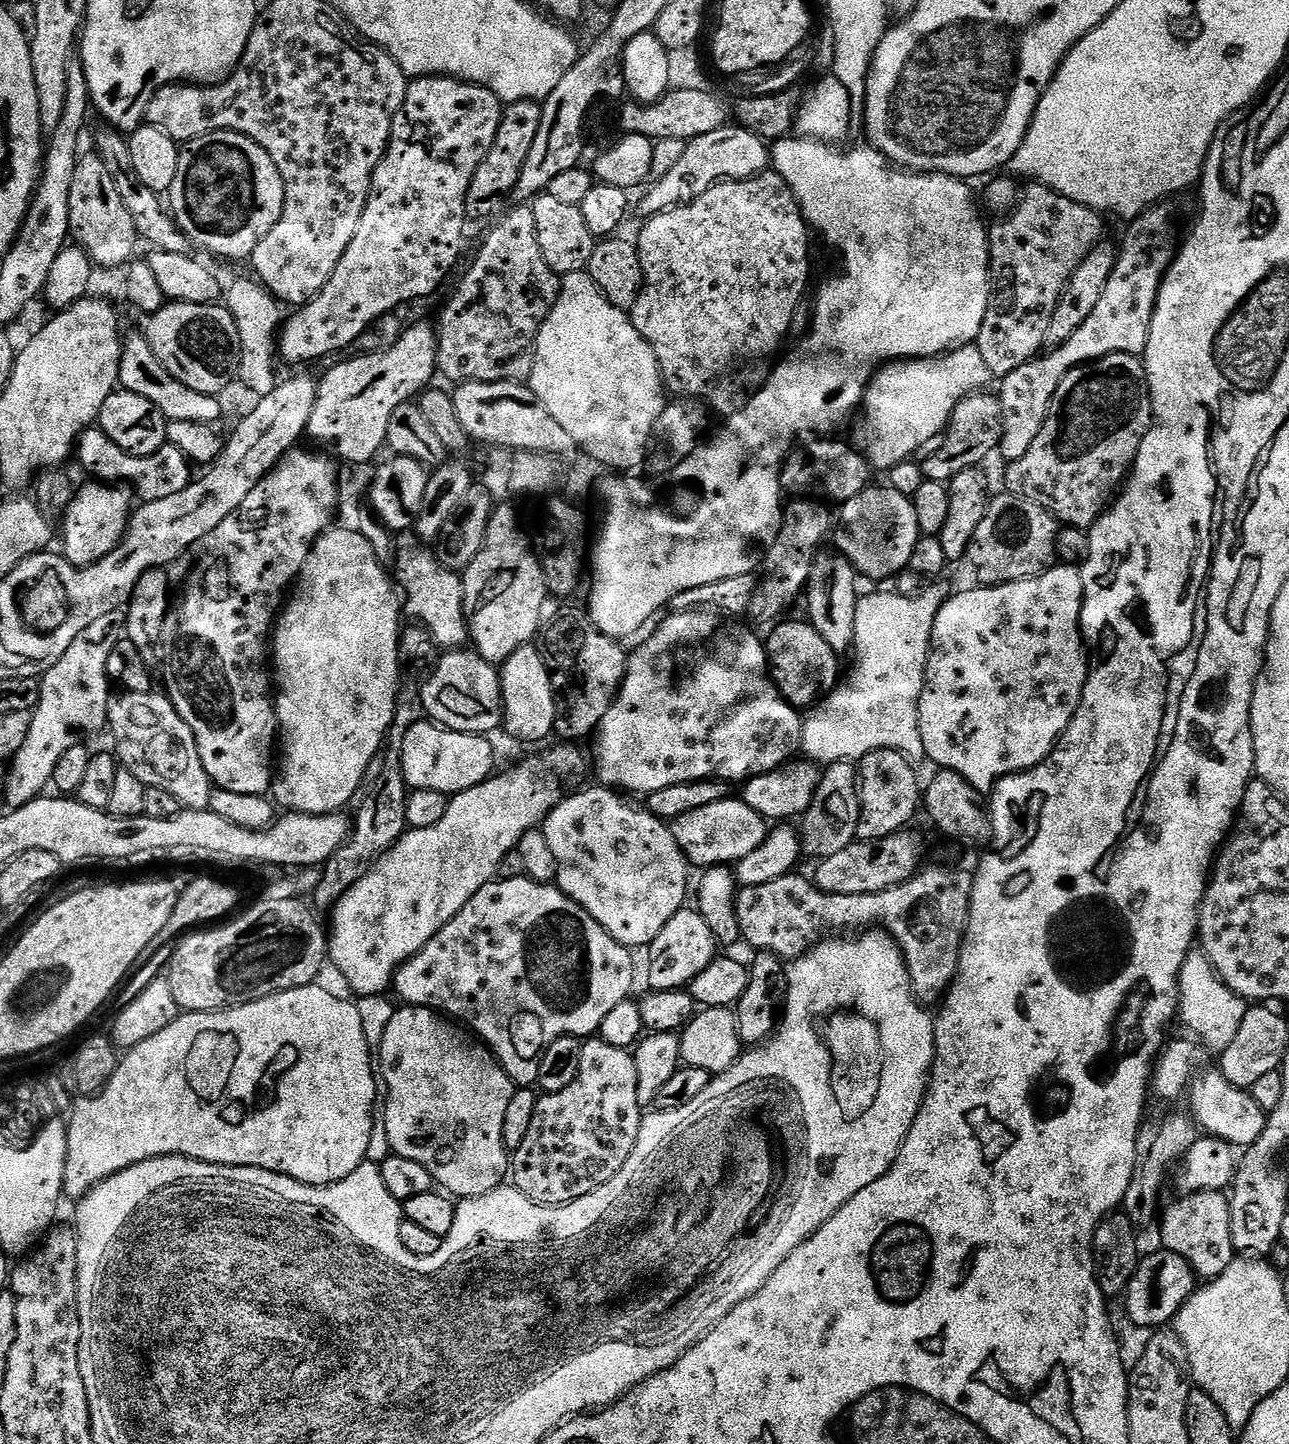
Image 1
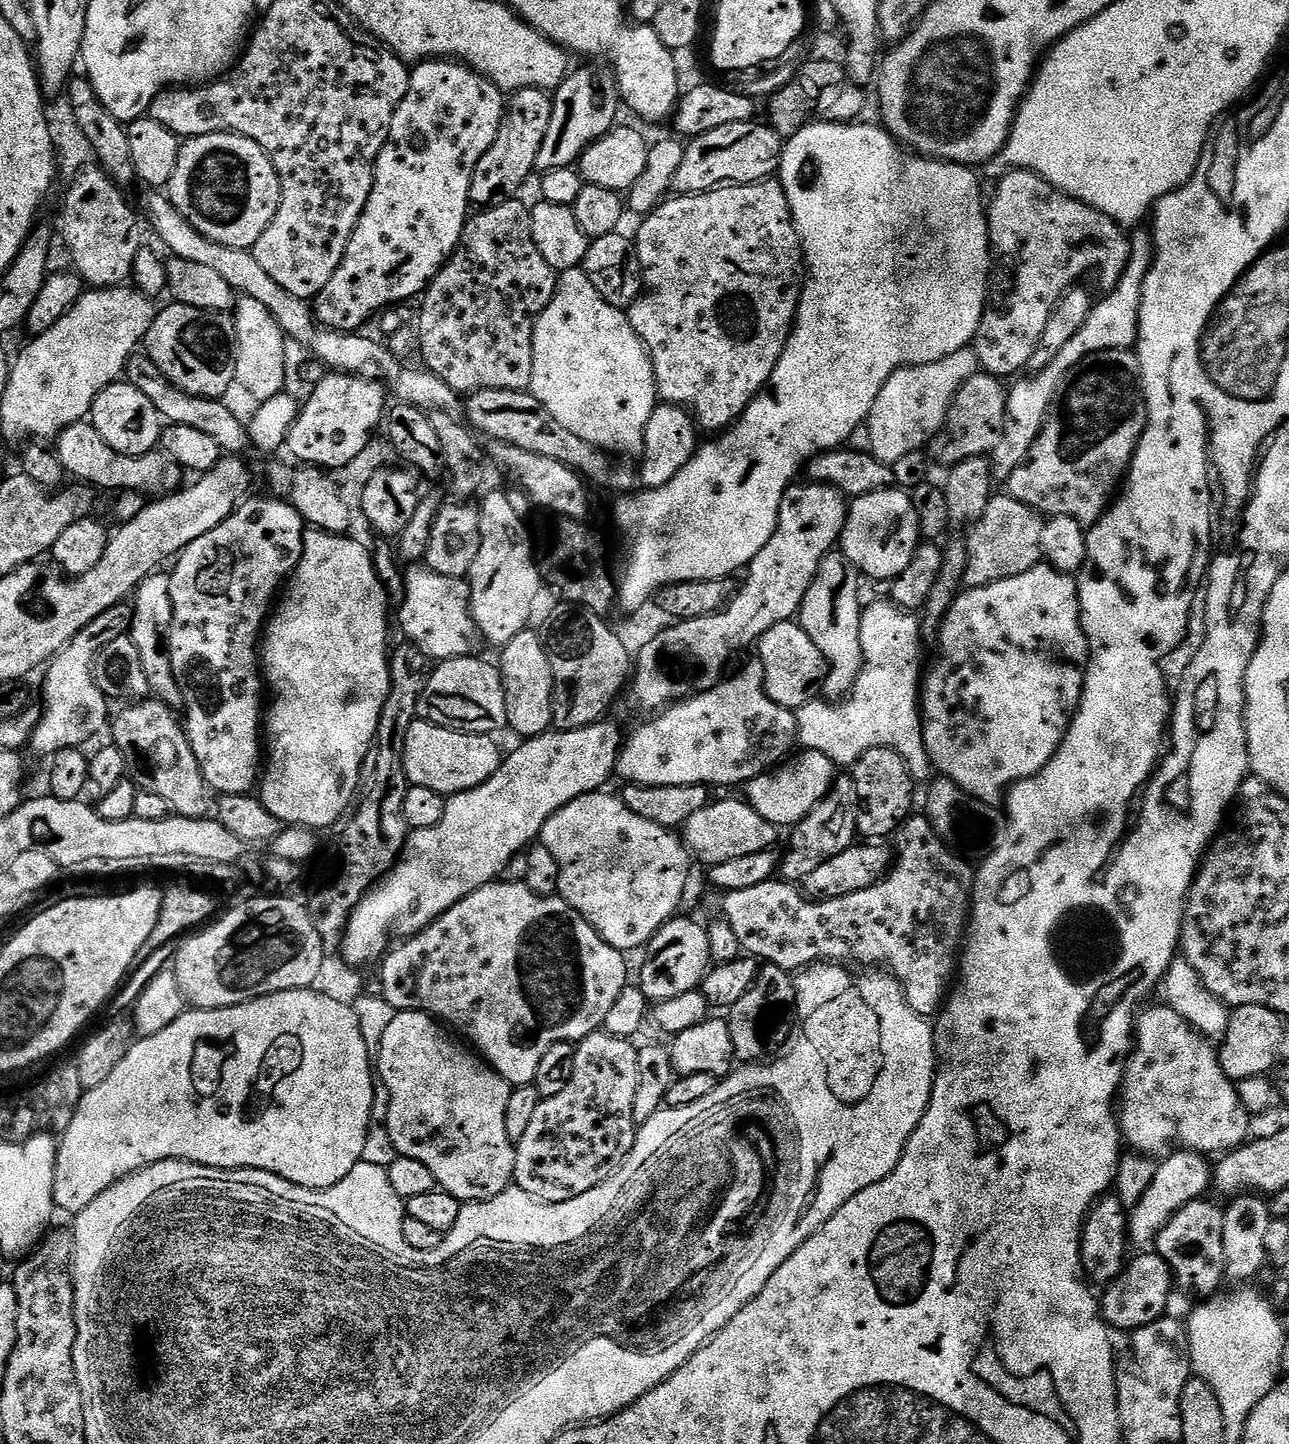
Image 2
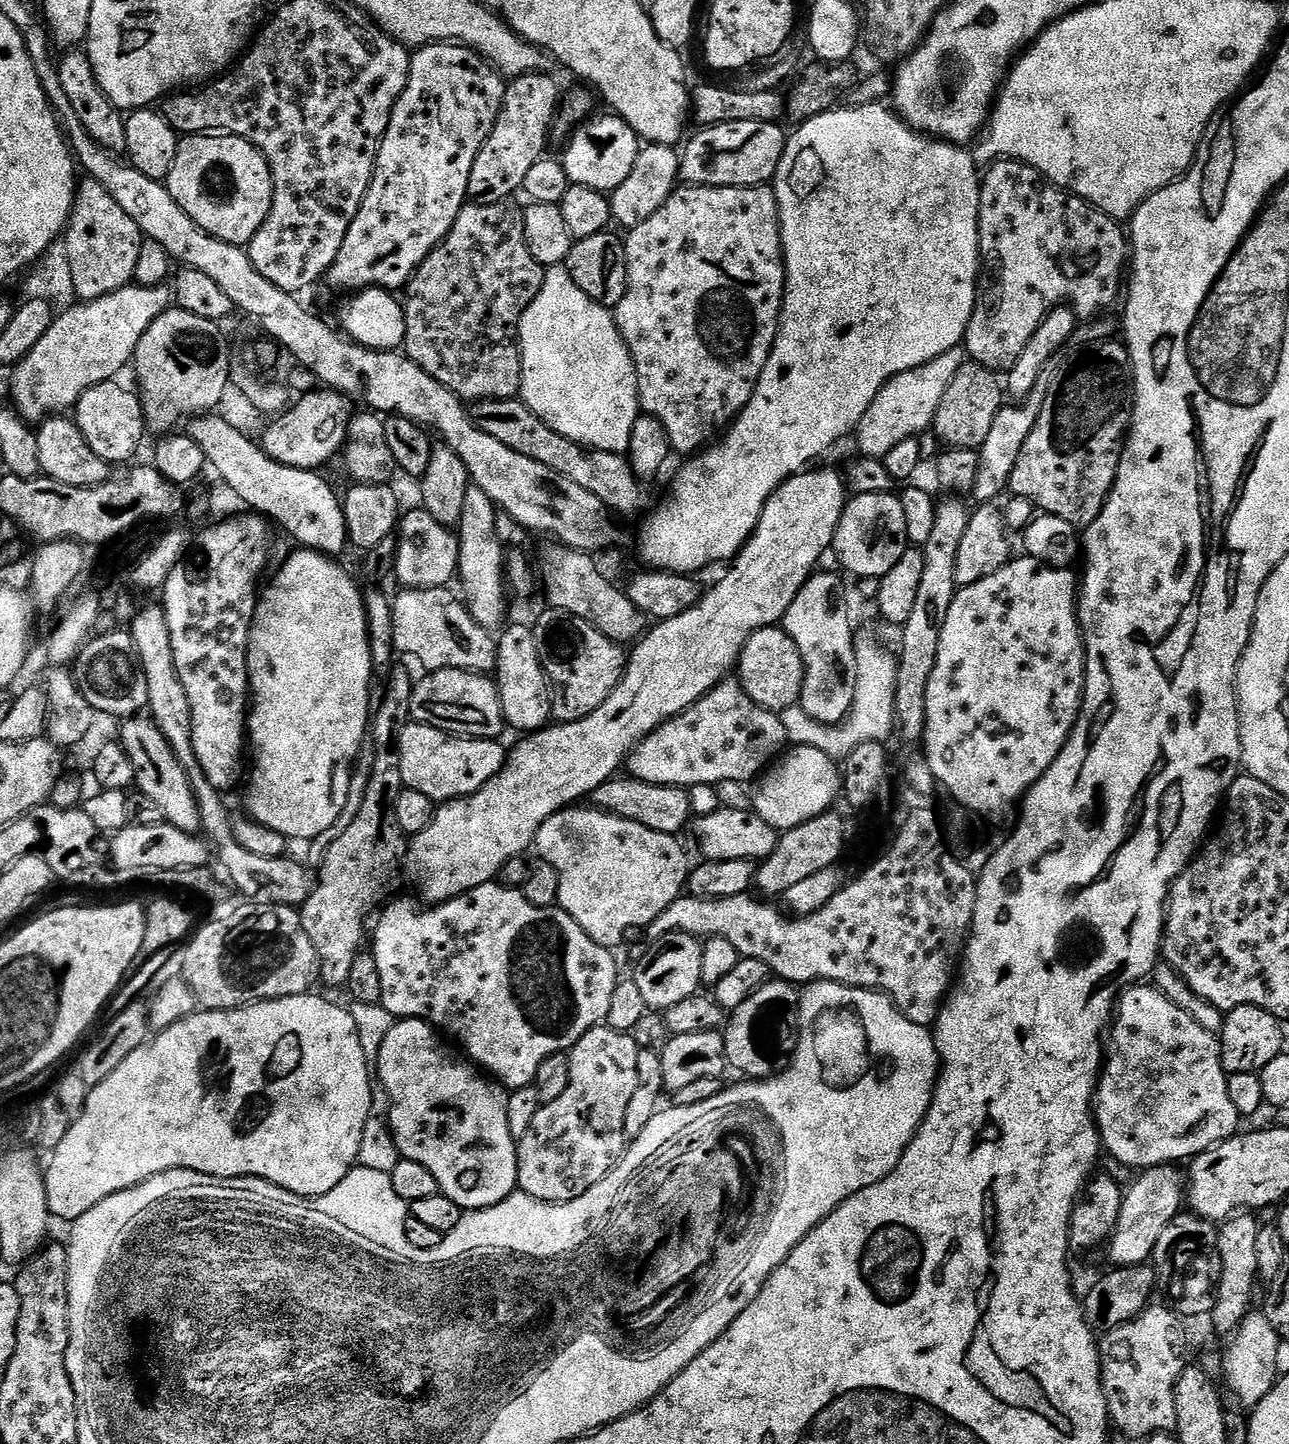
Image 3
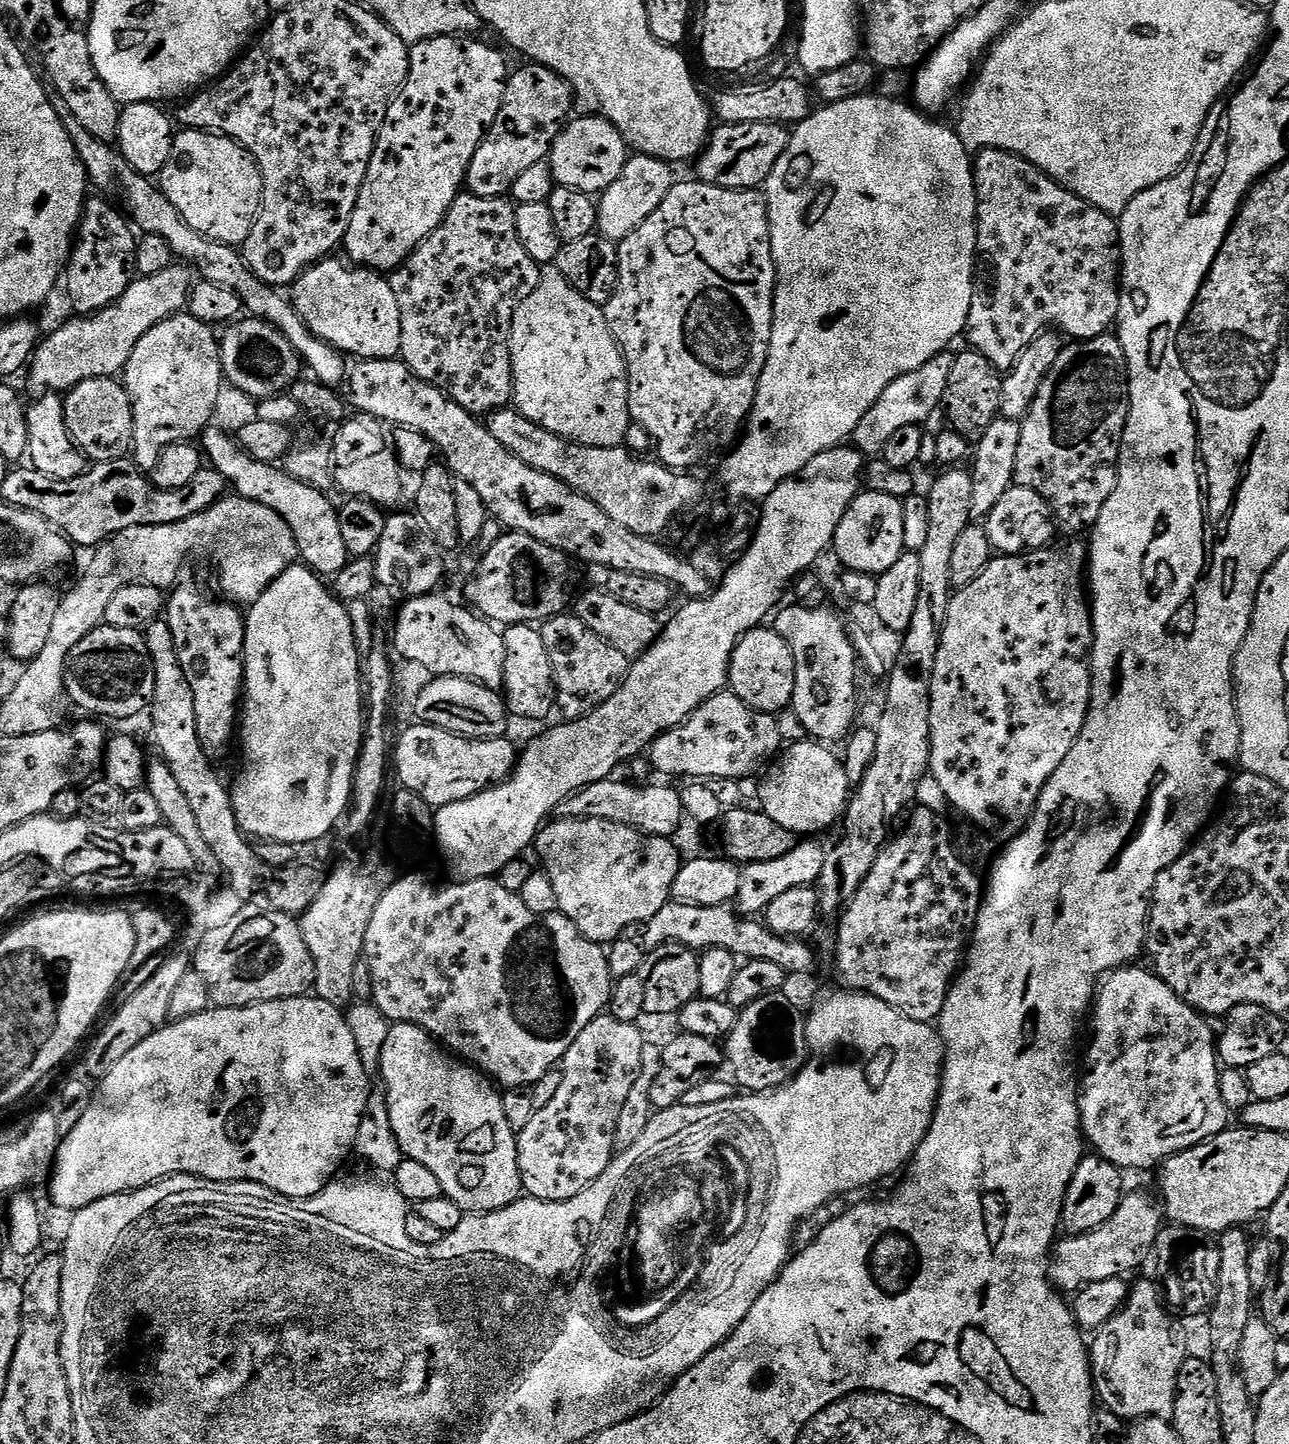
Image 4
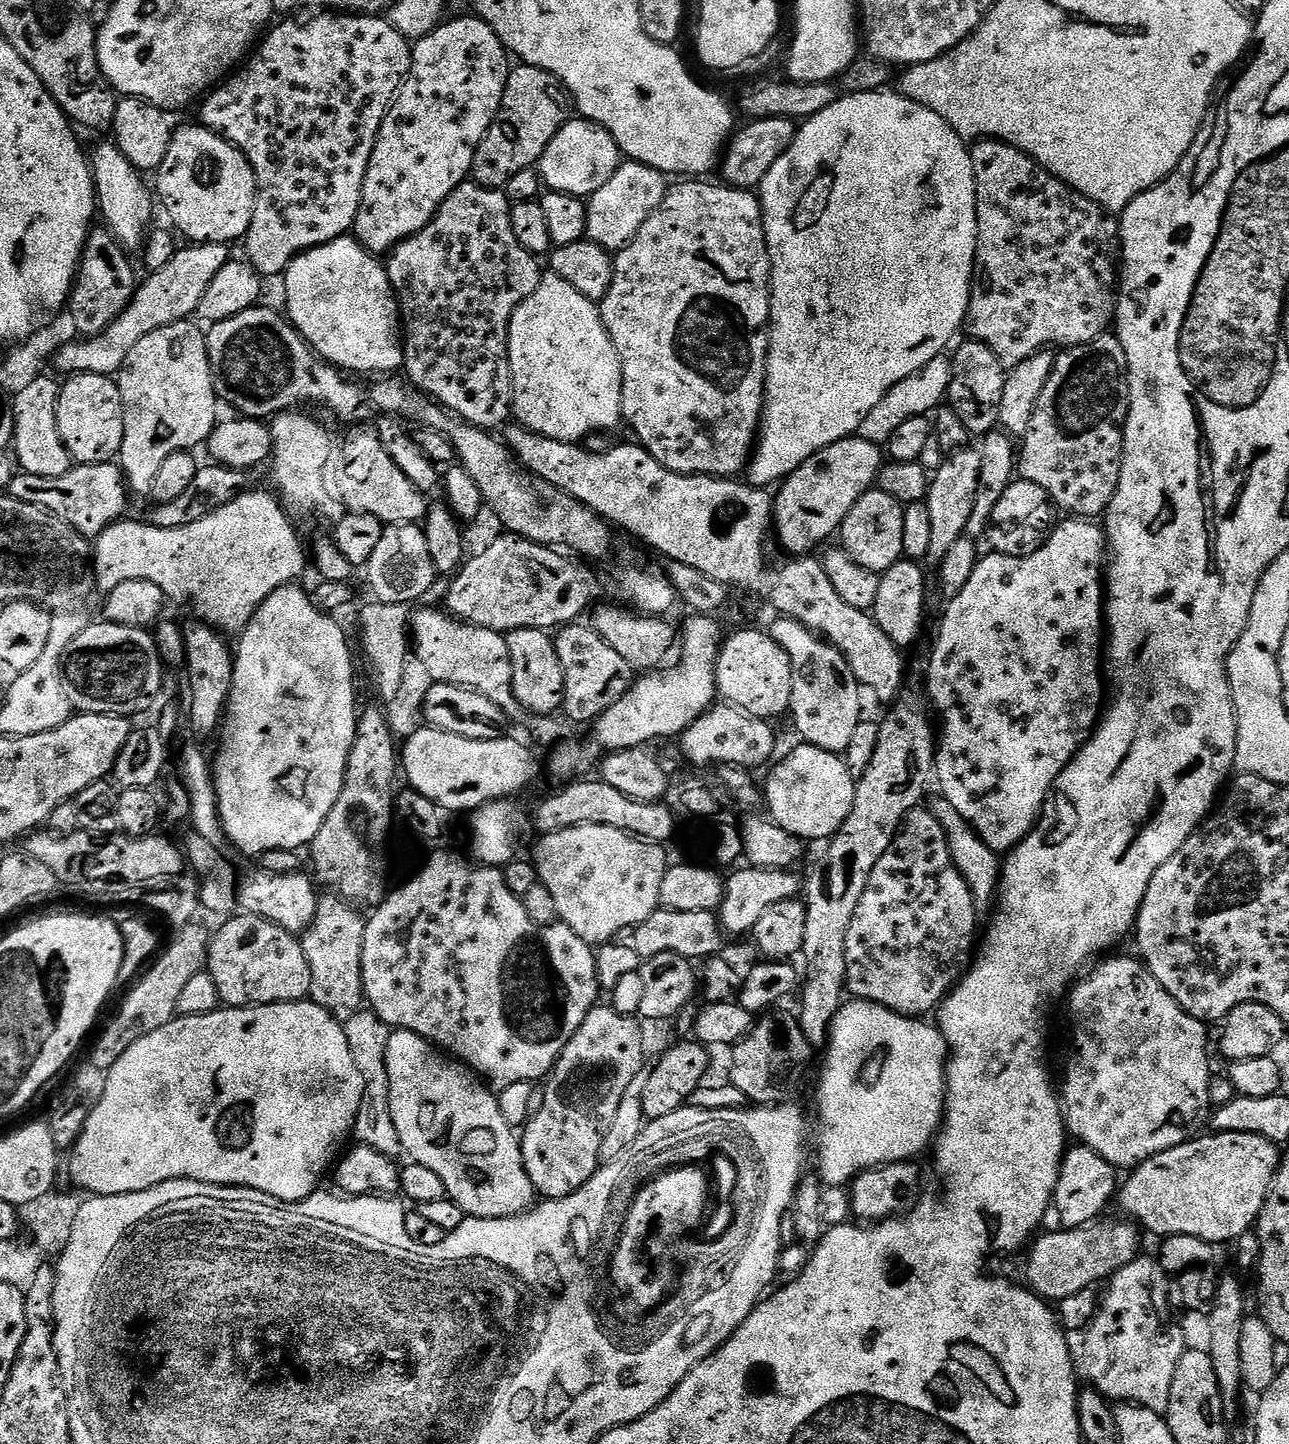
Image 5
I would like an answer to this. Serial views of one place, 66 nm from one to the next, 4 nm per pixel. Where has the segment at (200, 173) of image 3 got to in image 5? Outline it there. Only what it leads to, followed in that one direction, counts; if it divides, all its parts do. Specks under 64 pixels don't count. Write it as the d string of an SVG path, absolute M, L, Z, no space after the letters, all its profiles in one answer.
M177 127L170 150L155 173L158 204L168 211L167 223L192 244L227 244L243 241L250 230L256 205L256 175L244 153L206 127Z

